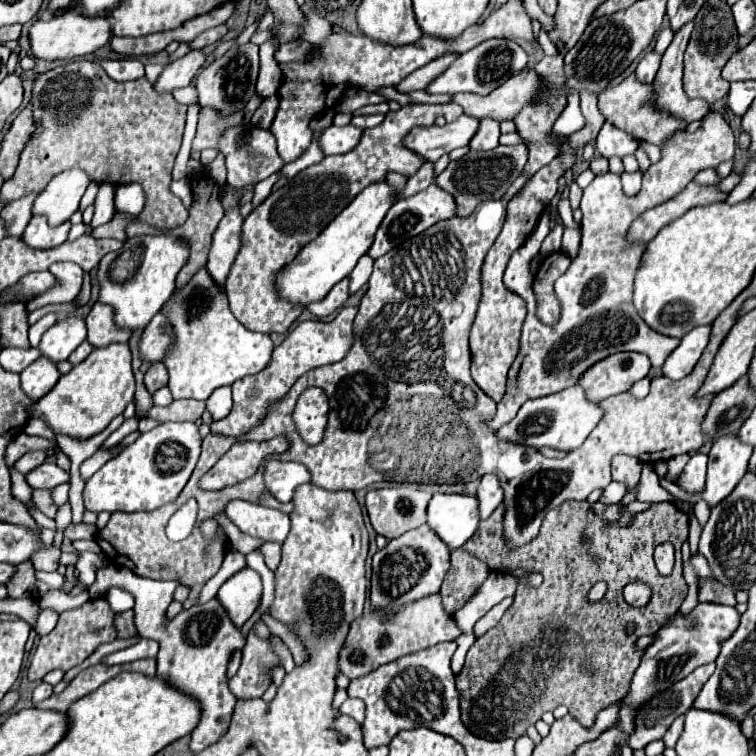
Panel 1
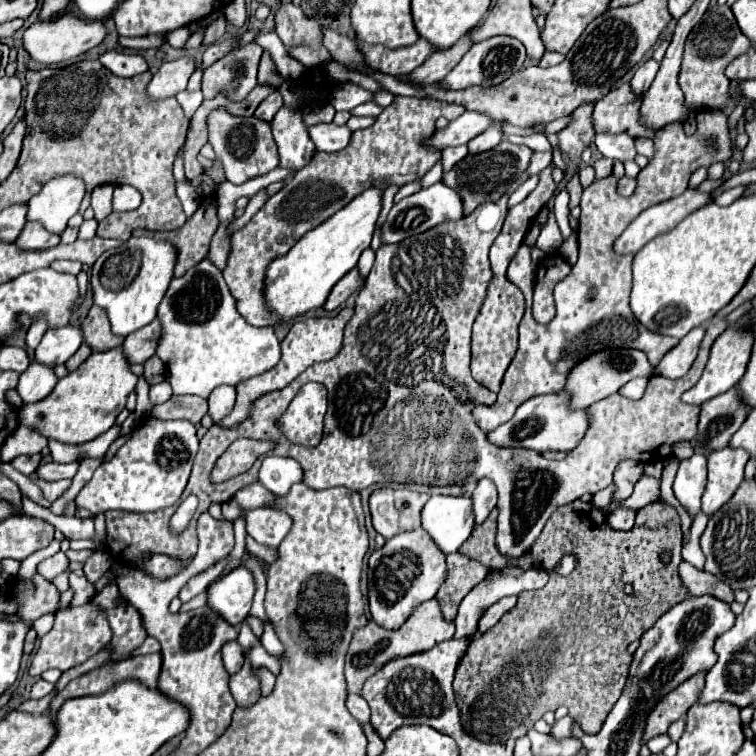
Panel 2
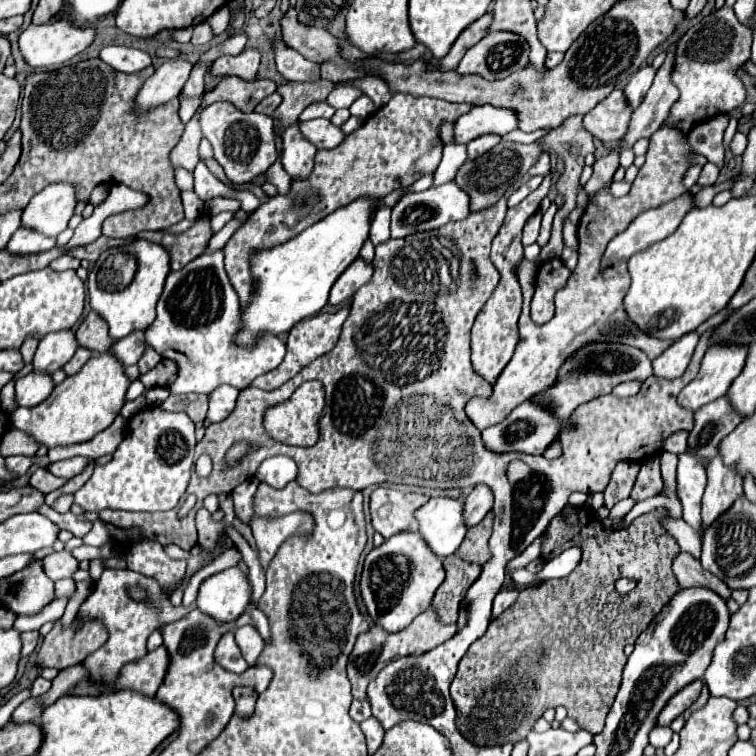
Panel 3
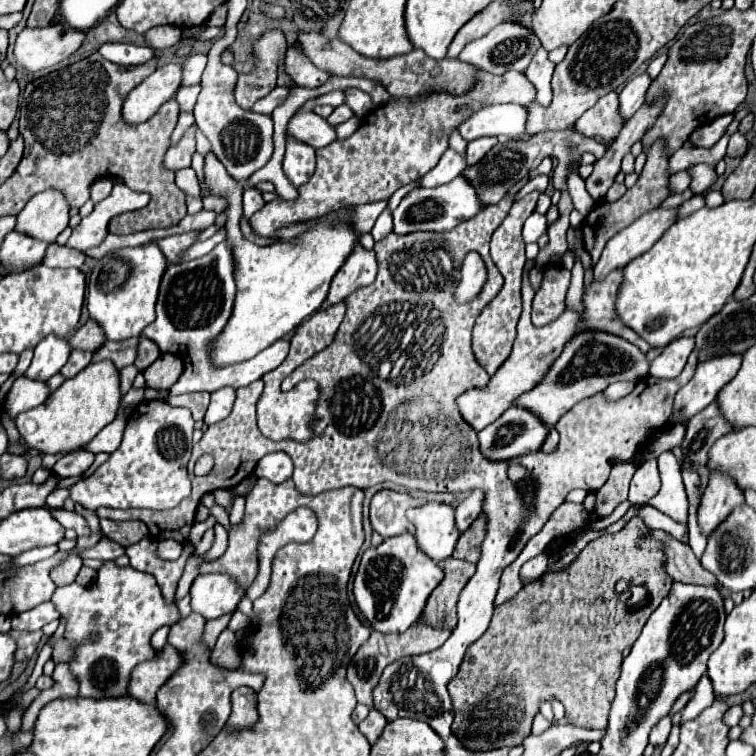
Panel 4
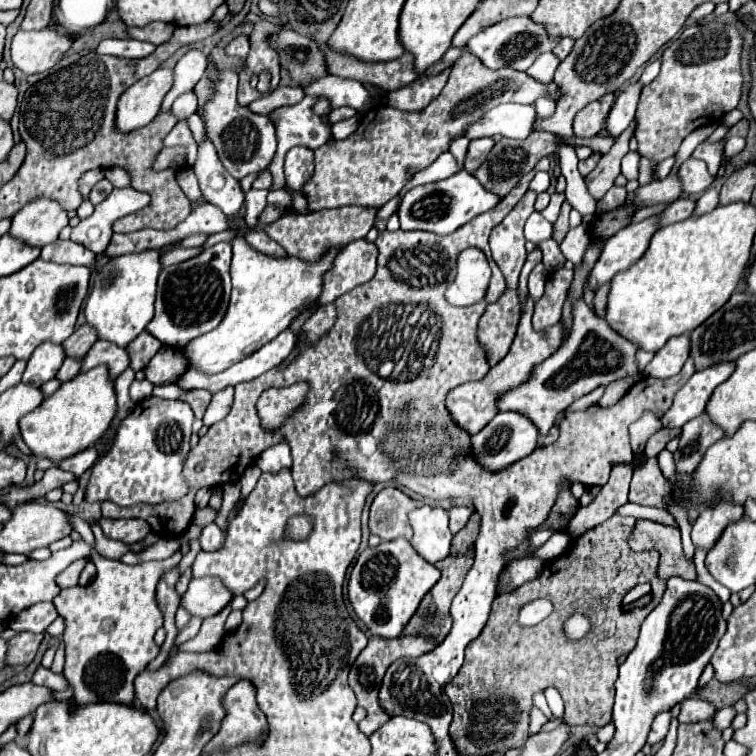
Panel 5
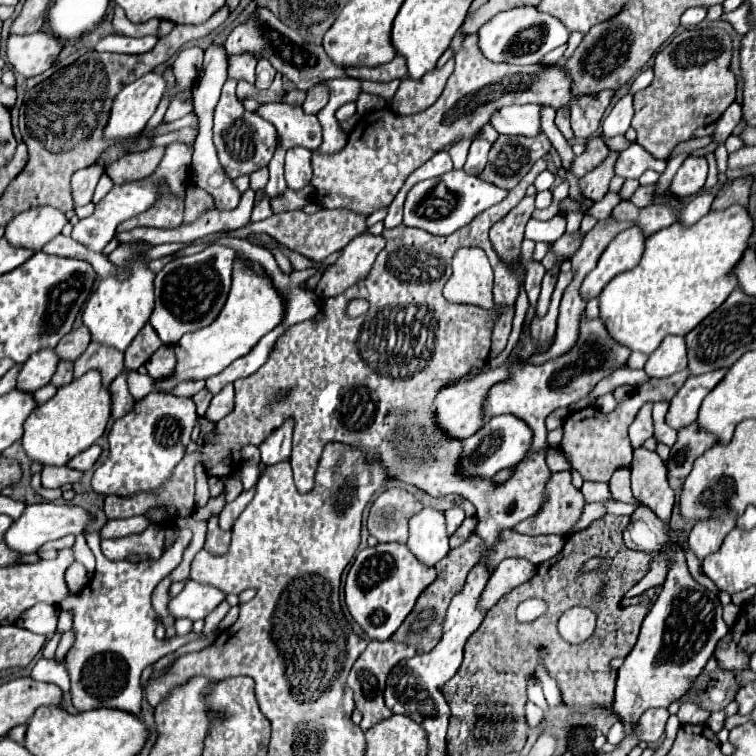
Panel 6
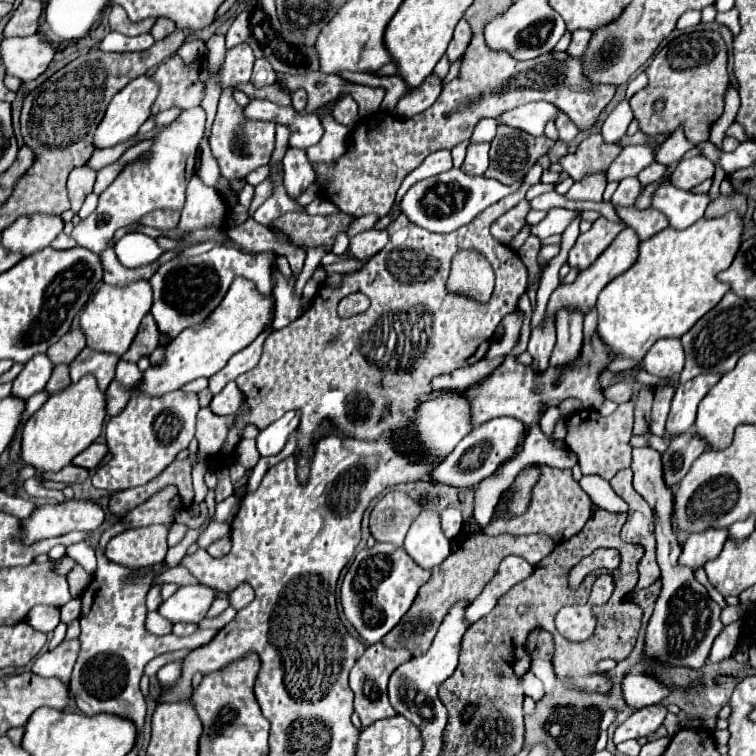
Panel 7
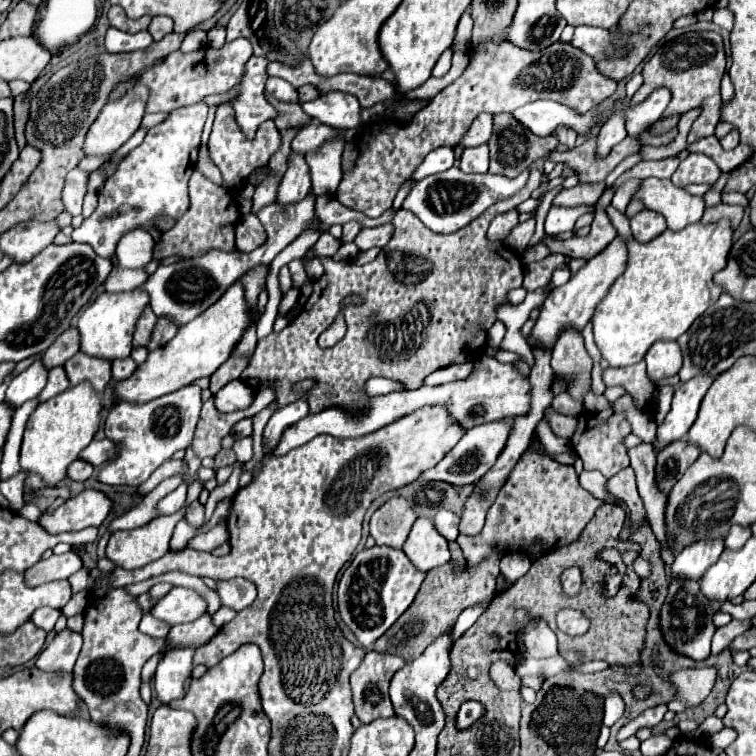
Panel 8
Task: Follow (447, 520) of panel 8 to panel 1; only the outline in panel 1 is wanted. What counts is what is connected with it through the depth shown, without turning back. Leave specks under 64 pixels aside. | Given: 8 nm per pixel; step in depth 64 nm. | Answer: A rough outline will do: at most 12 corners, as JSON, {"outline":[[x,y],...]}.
{"outline":[[482,476],[476,498],[480,520],[486,520],[502,502],[496,476]]}

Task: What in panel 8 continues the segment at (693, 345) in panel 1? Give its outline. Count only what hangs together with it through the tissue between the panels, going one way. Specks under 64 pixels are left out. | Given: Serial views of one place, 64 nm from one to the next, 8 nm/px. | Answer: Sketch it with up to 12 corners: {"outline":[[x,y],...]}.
{"outline":[[662,340],[646,354],[652,384],[678,374],[678,344]]}

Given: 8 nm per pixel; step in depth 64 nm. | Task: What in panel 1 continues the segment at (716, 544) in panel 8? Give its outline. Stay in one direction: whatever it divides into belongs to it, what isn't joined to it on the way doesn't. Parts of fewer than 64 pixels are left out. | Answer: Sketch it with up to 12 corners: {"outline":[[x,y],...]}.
{"outline":[[736,436],[716,440],[708,454],[706,488],[684,494],[660,485],[676,498],[710,508],[720,504],[746,474],[752,448]]}

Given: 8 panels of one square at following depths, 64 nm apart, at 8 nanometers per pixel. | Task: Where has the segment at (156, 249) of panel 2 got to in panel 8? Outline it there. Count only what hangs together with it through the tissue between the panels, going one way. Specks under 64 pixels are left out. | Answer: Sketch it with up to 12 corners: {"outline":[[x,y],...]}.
{"outline":[[100,294],[80,318],[80,352],[118,360],[148,296]]}

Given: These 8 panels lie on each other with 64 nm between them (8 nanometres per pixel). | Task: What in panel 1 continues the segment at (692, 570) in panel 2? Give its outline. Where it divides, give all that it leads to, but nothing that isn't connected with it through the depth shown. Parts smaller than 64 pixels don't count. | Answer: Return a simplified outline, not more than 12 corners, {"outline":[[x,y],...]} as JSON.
{"outline":[[714,578],[698,580],[698,600],[735,607],[735,590]]}

